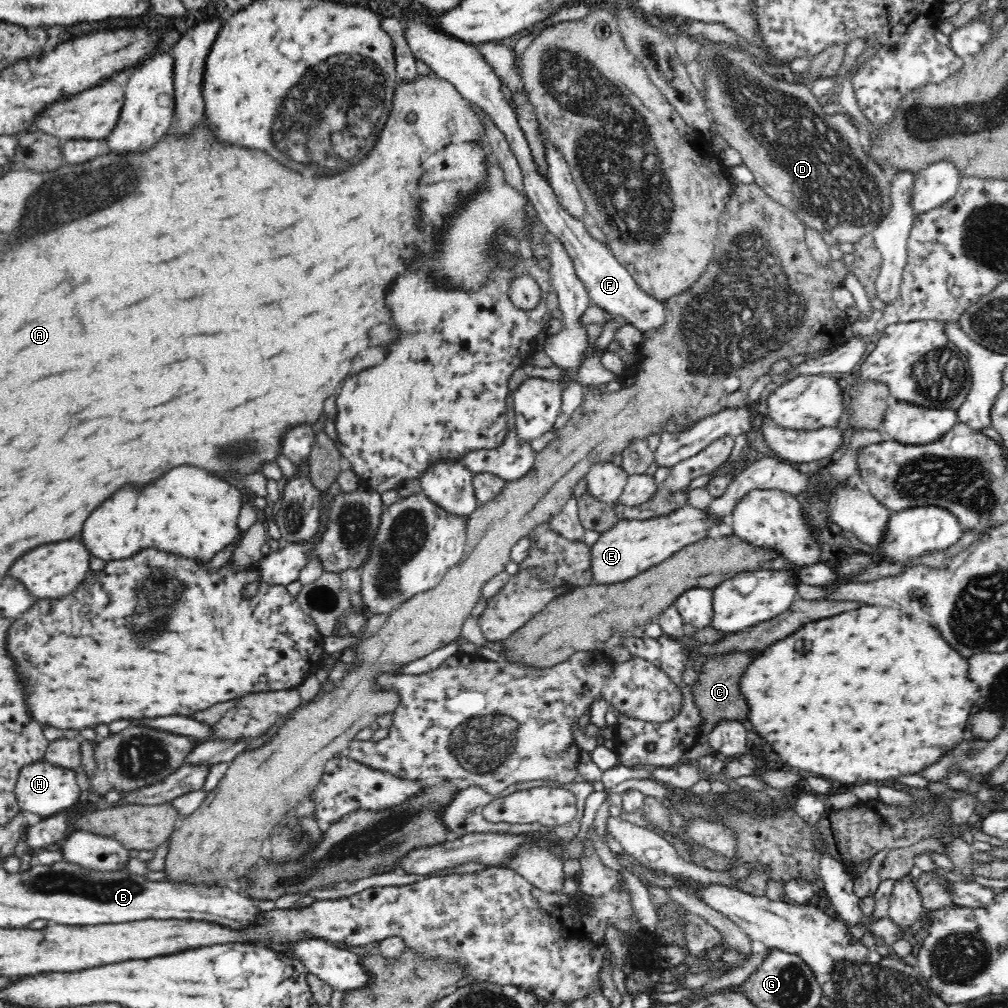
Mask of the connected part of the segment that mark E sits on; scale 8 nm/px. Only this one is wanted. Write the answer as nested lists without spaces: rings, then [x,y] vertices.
[[[690,504],[667,514],[666,516],[654,517],[648,520],[619,520],[612,528],[599,534],[598,540],[590,548],[590,575],[598,585],[613,585],[634,578],[655,565],[662,563],[666,558],[672,556],[682,548],[708,537],[708,530],[720,521],[708,519],[704,510],[692,507]]]

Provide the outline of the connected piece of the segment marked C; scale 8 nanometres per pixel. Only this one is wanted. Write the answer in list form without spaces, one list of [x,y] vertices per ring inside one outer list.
[[[731,651],[722,655],[712,655],[708,657],[706,663],[699,666],[698,678],[700,682],[693,686],[696,707],[702,713],[702,722],[699,726],[699,732],[701,732],[699,743],[708,741],[708,732],[712,730],[713,726],[716,726],[716,723],[722,720],[741,722],[748,716],[748,704],[746,704],[746,698],[742,696],[740,682],[742,682],[742,676],[746,674],[750,662],[756,658],[756,652],[760,651]]]

